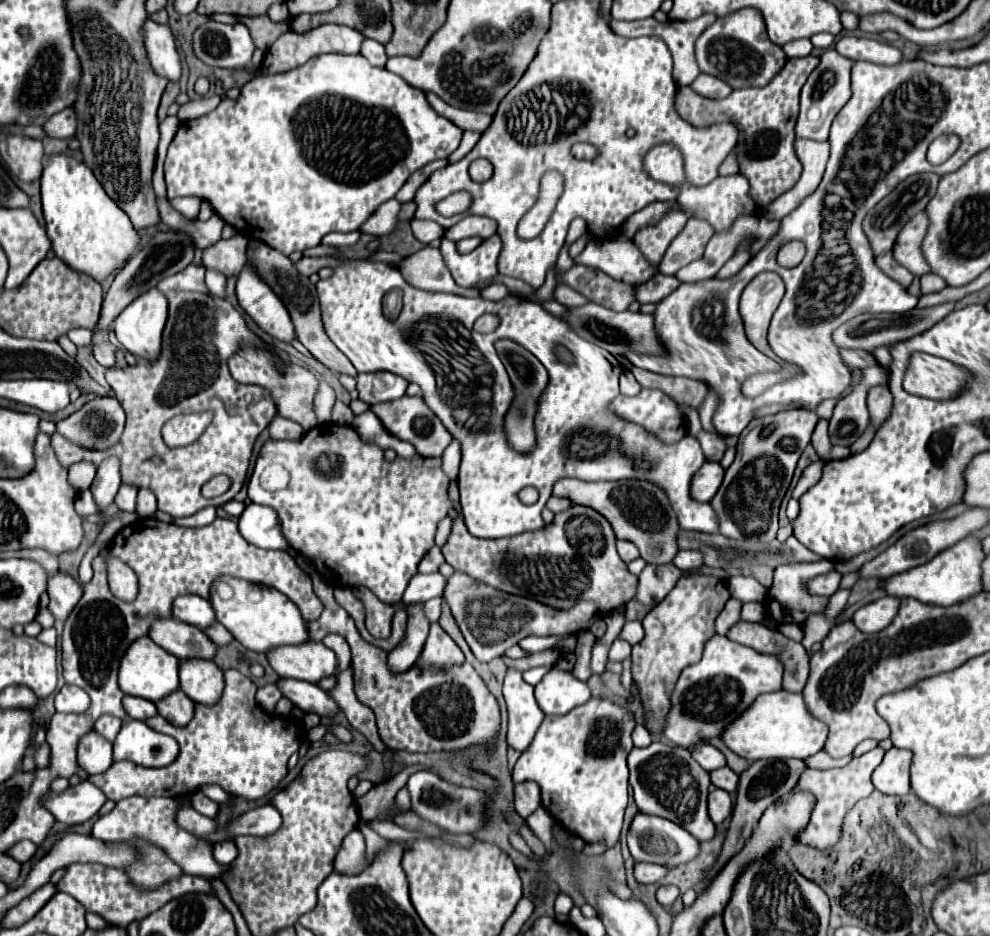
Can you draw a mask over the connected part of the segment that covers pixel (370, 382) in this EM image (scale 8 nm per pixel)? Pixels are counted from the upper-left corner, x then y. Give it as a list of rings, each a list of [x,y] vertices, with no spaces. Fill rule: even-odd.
[[[391,372],[359,374],[357,390],[359,390],[359,400],[373,406],[379,402],[389,402],[389,400],[397,400],[397,398],[405,396],[407,380],[397,374],[391,374]]]

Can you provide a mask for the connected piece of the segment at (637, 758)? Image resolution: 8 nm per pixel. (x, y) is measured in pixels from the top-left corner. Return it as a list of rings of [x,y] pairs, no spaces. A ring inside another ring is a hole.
[[[653,742],[647,748],[633,748],[629,758],[629,784],[633,788],[635,804],[641,812],[651,816],[661,816],[671,822],[681,824],[699,842],[715,836],[715,824],[707,812],[709,796],[709,772],[701,770],[687,748],[671,748],[663,742]]]

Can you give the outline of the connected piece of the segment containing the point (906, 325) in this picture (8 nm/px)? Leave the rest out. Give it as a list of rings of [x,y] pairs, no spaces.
[[[945,302],[939,306],[931,306],[931,308],[913,308],[905,314],[861,314],[861,316],[855,316],[853,320],[845,322],[843,326],[839,326],[833,334],[833,340],[839,348],[863,348],[863,350],[875,350],[887,342],[909,340],[909,338],[929,330],[937,322],[941,322],[949,312],[955,310],[955,304],[957,302]]]

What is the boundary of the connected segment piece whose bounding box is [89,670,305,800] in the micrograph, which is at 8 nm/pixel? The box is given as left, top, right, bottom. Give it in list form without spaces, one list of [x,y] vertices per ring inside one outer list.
[[[237,670],[225,672],[225,690],[215,706],[195,706],[195,716],[185,728],[167,724],[165,718],[147,718],[147,726],[161,734],[169,734],[179,742],[179,756],[173,764],[165,768],[145,768],[133,762],[115,762],[107,772],[89,776],[97,788],[105,792],[107,798],[125,796],[187,796],[205,784],[217,784],[227,794],[241,796],[245,800],[259,800],[267,796],[285,776],[287,760],[291,754],[299,752],[301,738],[305,736],[303,726],[293,718],[283,718],[269,714],[257,706],[255,700],[257,686],[249,676]]]

